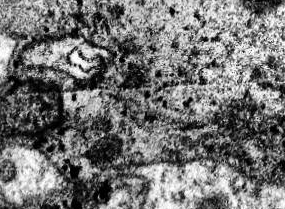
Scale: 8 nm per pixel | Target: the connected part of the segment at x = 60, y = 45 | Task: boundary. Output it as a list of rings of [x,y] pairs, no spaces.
[[[59,36],[59,38],[45,38],[43,42],[31,44],[21,52],[21,62],[27,66],[39,66],[39,68],[55,68],[61,72],[71,74],[77,82],[85,84],[91,82],[97,70],[81,70],[79,66],[73,66],[69,62],[69,54],[73,50],[81,50],[85,58],[101,58],[103,62],[111,60],[111,54],[105,48],[93,46],[85,38],[79,36]]]

